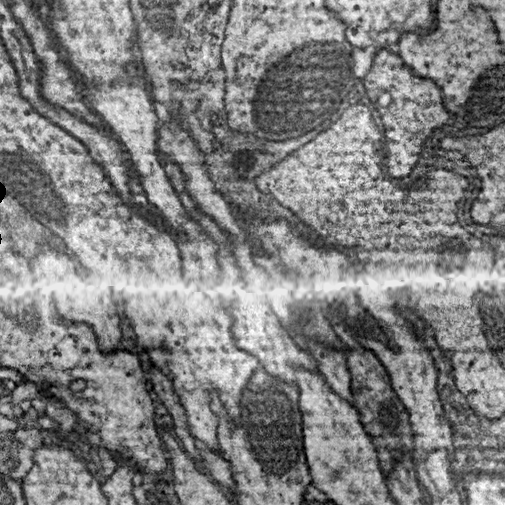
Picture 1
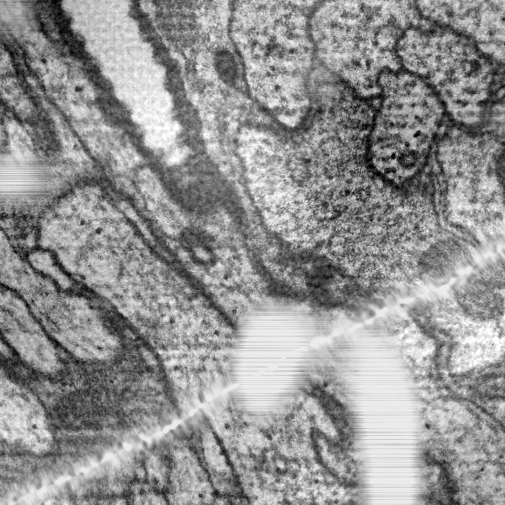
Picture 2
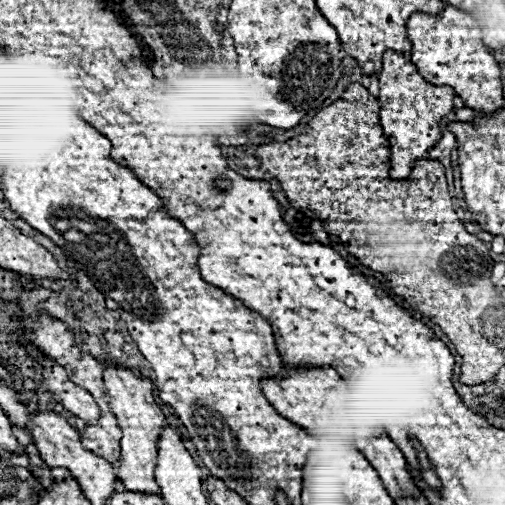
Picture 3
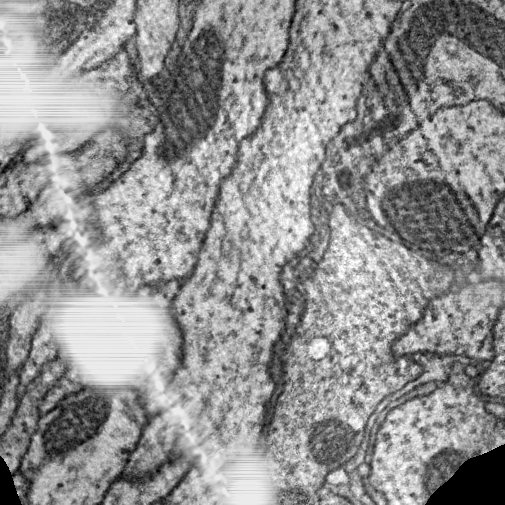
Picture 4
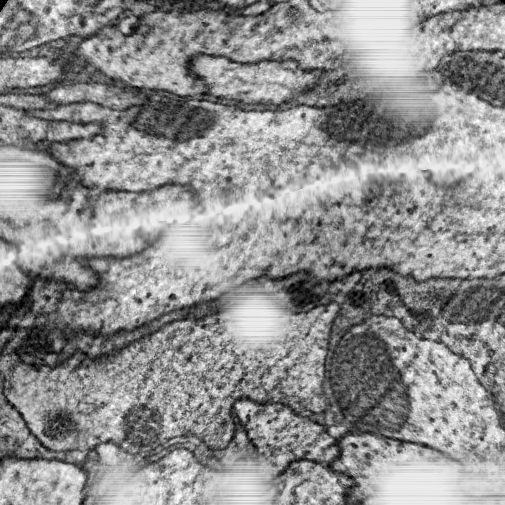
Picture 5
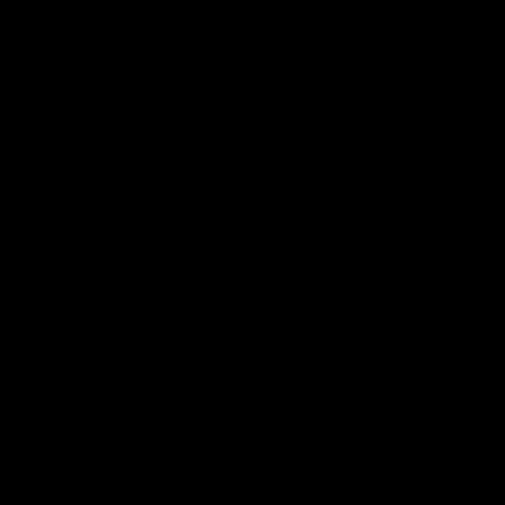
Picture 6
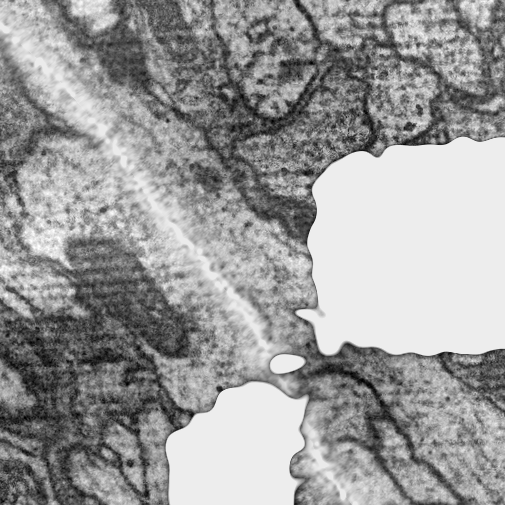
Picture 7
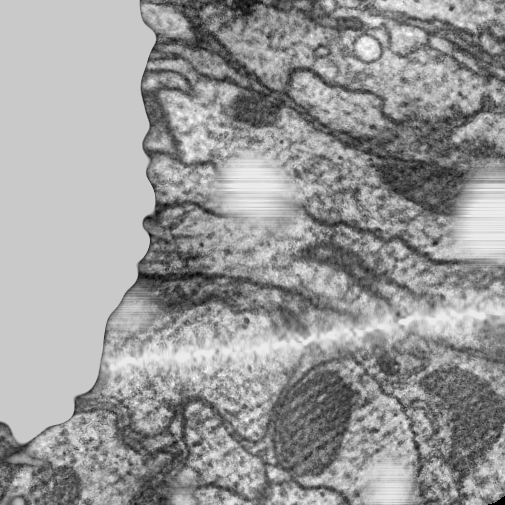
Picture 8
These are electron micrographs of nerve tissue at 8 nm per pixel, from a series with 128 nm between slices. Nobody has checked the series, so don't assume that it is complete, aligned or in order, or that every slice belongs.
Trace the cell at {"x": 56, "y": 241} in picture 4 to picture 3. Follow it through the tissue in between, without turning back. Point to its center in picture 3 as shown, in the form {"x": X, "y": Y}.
{"x": 181, "y": 481}

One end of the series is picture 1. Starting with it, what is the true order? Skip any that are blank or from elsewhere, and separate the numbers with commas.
1, 8, 5, 4, 3, 7, 2

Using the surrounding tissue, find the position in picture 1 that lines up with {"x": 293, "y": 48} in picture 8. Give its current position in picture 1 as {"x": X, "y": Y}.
{"x": 100, "y": 398}

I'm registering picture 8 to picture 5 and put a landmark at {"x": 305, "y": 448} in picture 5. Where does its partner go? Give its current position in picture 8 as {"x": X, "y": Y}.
{"x": 236, "y": 479}

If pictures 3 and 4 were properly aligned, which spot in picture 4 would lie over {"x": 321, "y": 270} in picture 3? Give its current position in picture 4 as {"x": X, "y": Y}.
{"x": 269, "y": 311}

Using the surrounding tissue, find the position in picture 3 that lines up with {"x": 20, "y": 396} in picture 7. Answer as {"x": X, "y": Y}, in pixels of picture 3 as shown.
{"x": 8, "y": 376}

